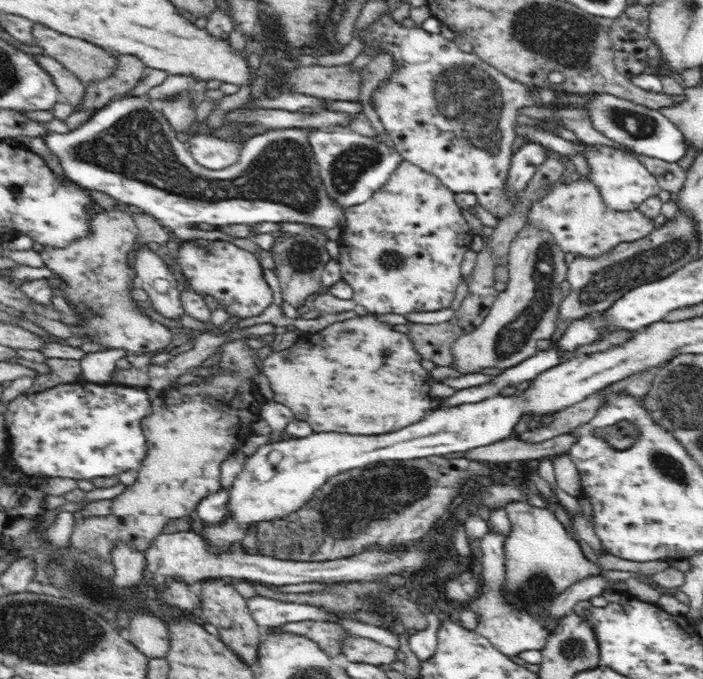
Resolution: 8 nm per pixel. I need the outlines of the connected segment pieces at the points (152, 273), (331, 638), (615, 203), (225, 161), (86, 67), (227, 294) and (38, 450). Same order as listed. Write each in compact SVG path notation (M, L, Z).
M146 245L140 246L136 250L136 260L134 260L136 281L139 288L147 292L150 306L164 318L180 320L180 317L185 314L180 300L181 292L178 291L178 281L174 278L174 273L172 269L168 268L168 265L169 262L164 262L164 259L148 249Z
M305 620L302 622L288 622L282 626L268 627L268 631L280 629L296 635L312 639L320 645L320 649L330 655L332 659L341 652L344 638L352 637L337 622L318 622L317 620Z
M586 145L583 156L590 168L586 180L594 184L594 187L599 190L602 200L611 210L618 212L633 210L638 208L644 199L658 196L661 191L656 178L628 149L618 149L608 145Z
M201 133L192 134L187 142L188 151L198 164L210 170L222 170L233 165L239 157L243 144L226 141L221 137Z
M44 24L34 25L32 32L39 38L39 50L54 57L84 84L112 76L118 66L118 59L96 44L61 34Z
M216 239L211 242L211 251L206 251L194 241L186 241L175 247L173 254L177 255L188 288L199 295L212 296L217 300L217 305L226 309L231 321L258 316L274 302L272 289L264 279L262 266L248 250L239 249L229 241Z
M87 381L58 384L46 391L21 395L7 407L6 427L8 451L4 454L8 467L18 473L41 478L74 478L90 481L98 477L111 477L124 471L137 471L146 458L148 441L142 431L143 421L153 412L146 387L98 385Z

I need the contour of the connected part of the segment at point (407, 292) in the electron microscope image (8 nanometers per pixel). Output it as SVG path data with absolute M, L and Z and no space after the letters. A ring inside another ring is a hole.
M402 161L396 170L392 172L390 179L386 182L386 186L378 189L375 193L371 194L369 199L362 204L357 204L348 207L345 210L345 220L342 224L342 234L337 240L339 245L339 257L337 261L341 266L342 278L353 288L353 297L351 298L356 304L364 306L370 313L380 315L388 314L408 314L409 312L434 312L434 310L444 310L444 308L451 308L451 302L456 294L458 285L463 280L460 266L464 253L469 250L470 243L474 236L468 221L462 215L462 209L458 207L456 199L454 199L455 192L445 188L442 182L433 174L423 171L422 168L412 164L408 161Z

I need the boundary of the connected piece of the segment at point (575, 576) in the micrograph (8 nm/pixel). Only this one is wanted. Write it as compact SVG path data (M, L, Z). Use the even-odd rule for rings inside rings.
M537 470L530 474L532 482L536 485L540 495L546 501L546 510L534 507L527 502L510 502L506 504L505 511L512 524L512 532L507 534L504 543L505 581L503 582L504 598L516 610L525 610L534 616L539 616L548 632L552 632L558 625L550 615L544 613L544 608L550 606L552 600L558 598L568 586L588 578L598 576L604 570L596 562L590 561L578 544L573 539L562 522L558 521L551 509L550 484L538 475Z

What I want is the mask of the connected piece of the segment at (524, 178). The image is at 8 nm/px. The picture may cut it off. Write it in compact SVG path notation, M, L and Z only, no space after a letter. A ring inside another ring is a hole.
M526 142L513 152L506 184L509 194L517 194L525 189L535 176L537 168L548 157L545 150L540 143Z

